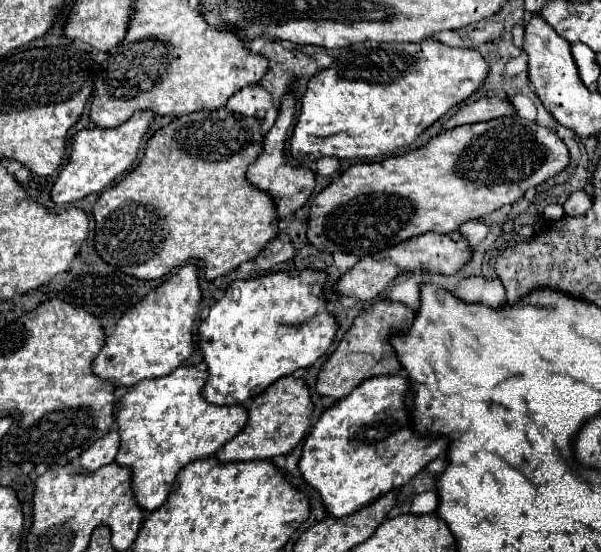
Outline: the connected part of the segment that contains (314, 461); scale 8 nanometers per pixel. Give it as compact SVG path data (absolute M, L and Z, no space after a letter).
M375 376L371 380L363 380L349 396L327 408L311 428L303 444L303 454L297 468L303 480L321 494L321 500L333 518L349 516L371 504L375 498L397 490L399 486L407 484L417 472L421 472L431 460L445 454L445 446L449 444L445 436L433 440L433 436L417 436L417 432L413 432L409 412L405 412L407 392L409 382L405 376Z

